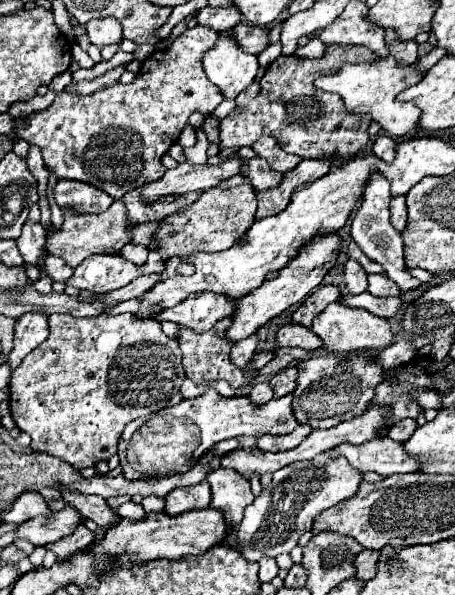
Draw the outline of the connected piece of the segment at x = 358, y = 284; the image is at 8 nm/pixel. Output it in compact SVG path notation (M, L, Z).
M349 258L347 264L345 264L345 270L343 270L343 276L345 276L345 282L347 282L347 290L351 294L361 294L361 292L367 290L367 274L359 266L359 262Z

